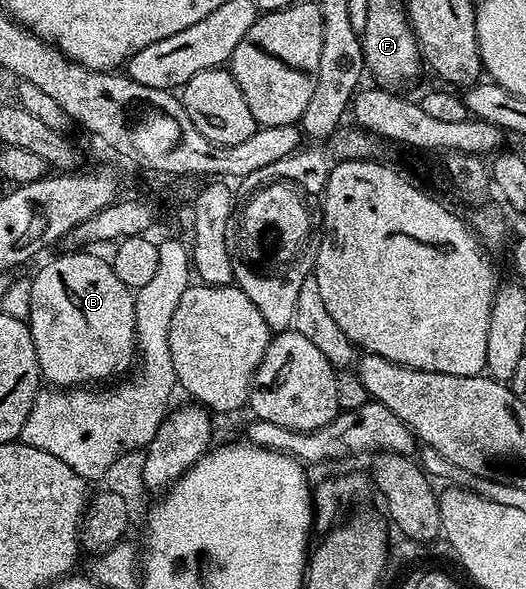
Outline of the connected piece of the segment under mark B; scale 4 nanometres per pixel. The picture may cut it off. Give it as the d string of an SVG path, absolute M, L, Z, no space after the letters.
M71 250L68 256L59 256L56 260L51 260L36 276L31 280L31 314L29 317L29 327L31 329L31 337L33 338L33 346L37 350L37 362L39 363L39 371L42 379L47 380L48 385L58 386L60 389L67 390L72 386L91 386L94 380L107 380L110 376L119 376L131 364L131 359L137 356L137 313L135 311L135 298L132 289L125 286L125 282L121 282L121 278L117 278L114 267L110 263L107 264L99 256L94 256L91 250Z

